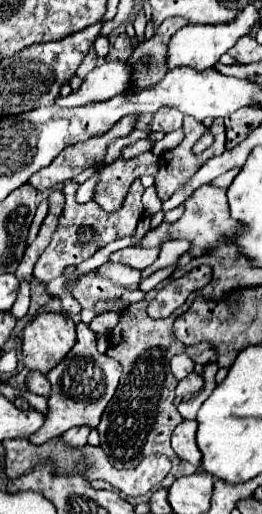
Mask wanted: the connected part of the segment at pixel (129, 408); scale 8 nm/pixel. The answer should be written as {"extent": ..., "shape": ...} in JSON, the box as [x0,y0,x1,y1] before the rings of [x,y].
{"extent":[98,296,196,478],"shape":[[[150,296],[130,306],[116,324],[116,328],[110,332],[110,348],[106,354],[118,360],[124,366],[124,372],[120,378],[120,386],[98,424],[102,440],[100,446],[106,450],[114,468],[134,468],[144,456],[164,454],[172,460],[170,474],[174,478],[180,478],[194,474],[196,468],[182,462],[170,446],[172,430],[184,420],[174,404],[176,386],[174,374],[170,374],[168,368],[170,358],[176,354],[176,338],[172,332],[172,322],[176,314],[154,320],[146,312],[148,304]]]}

